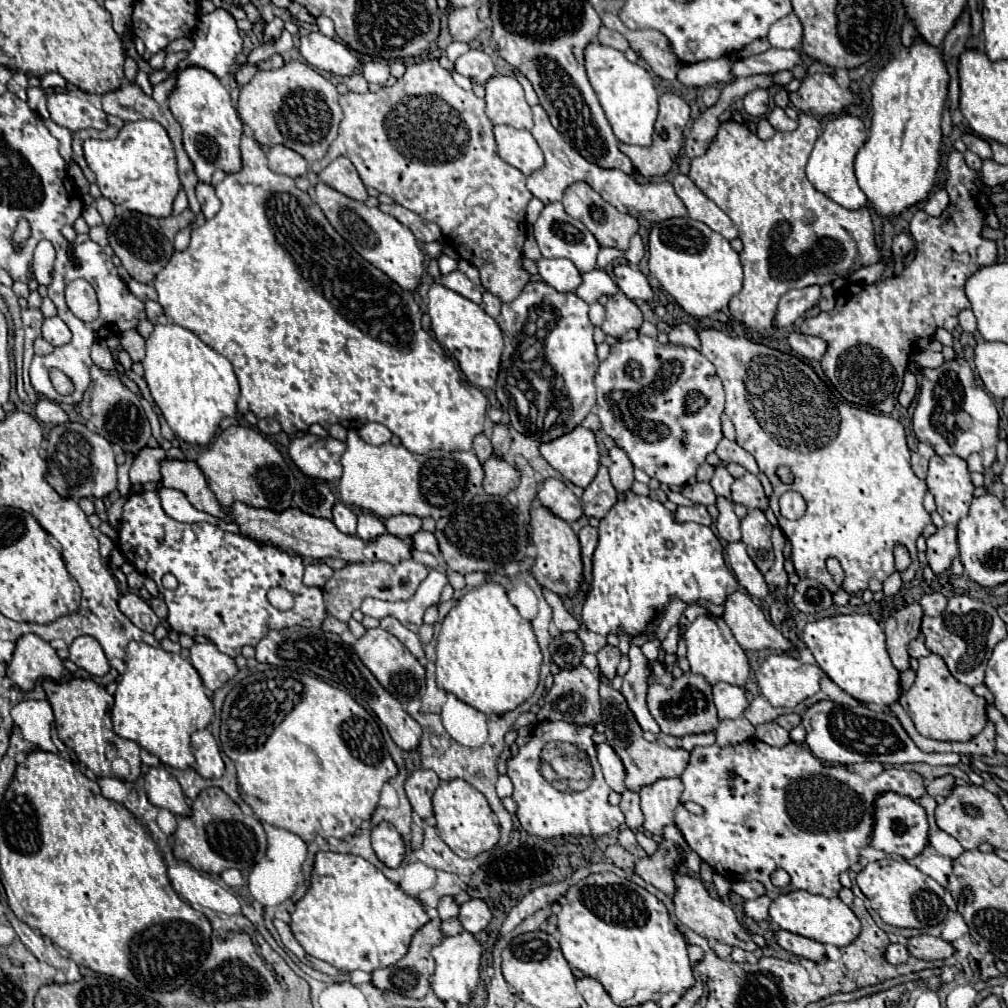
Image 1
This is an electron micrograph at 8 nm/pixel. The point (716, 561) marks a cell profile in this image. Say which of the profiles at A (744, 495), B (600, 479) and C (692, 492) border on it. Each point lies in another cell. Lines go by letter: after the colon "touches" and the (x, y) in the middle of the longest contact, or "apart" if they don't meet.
A: apart
B: touches (609, 508)
C: apart

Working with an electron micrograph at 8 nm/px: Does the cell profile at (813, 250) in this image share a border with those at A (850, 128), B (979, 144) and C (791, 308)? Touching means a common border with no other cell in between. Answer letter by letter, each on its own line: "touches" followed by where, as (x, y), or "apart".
A: touches (816, 188)
B: apart
C: touches (787, 292)

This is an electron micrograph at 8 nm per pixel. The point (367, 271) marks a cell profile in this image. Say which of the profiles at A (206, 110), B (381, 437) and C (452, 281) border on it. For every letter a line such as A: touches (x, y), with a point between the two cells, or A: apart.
A: touches (241, 157)
B: touches (378, 422)
C: apart

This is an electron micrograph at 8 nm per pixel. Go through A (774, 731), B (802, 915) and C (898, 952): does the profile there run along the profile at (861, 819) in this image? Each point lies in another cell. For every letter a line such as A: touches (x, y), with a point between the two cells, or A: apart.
A: touches (771, 744)
B: touches (807, 891)
C: apart

